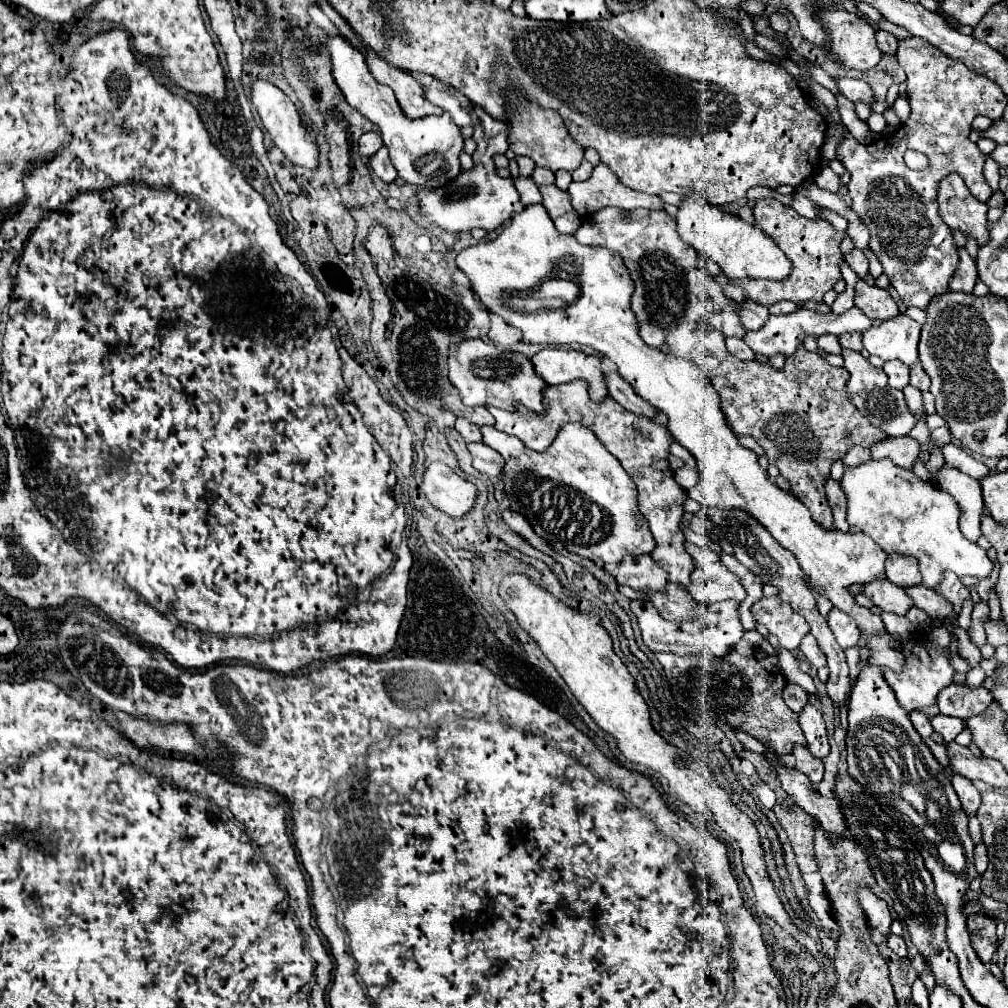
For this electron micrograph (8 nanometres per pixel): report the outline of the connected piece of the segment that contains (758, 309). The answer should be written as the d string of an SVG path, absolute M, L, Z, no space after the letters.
M745 299L745 303L737 303L737 315L745 329L759 329L765 325L765 319L769 317L769 307Z

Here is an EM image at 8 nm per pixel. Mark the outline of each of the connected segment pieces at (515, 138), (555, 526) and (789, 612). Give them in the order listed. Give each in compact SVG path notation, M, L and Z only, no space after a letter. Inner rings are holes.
M537 103L529 105L529 123L511 123L509 125L509 147L515 151L515 155L527 155L535 161L537 167L545 167L549 171L573 171L583 161L583 147L577 147L569 135L565 135L565 125L561 123L559 115L553 115L553 111L545 111L543 107L537 107Z
M581 423L563 425L553 445L545 453L531 451L521 443L521 439L501 433L493 425L483 425L481 435L483 443L495 449L505 459L501 481L505 483L509 509L521 513L529 521L533 531L549 545L563 547L567 553L575 553L587 559L601 559L603 563L619 563L625 555L647 555L655 549L655 541L647 527L647 521L639 517L637 489L633 479L589 427Z
M761 597L753 607L751 613L757 623L765 625L771 635L775 635L781 643L781 647L795 651L799 647L799 641L803 635L809 633L807 621L797 615L789 603L769 597Z

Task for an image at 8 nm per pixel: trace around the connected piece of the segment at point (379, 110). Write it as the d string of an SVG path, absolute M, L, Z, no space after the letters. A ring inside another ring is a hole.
M327 33L325 49L337 87L343 91L349 105L353 105L361 115L371 119L381 129L383 143L389 149L389 157L397 167L401 179L421 187L441 187L441 183L447 183L449 179L453 179L453 175L457 175L457 171L461 171L459 153L463 149L463 137L459 133L459 127L449 119L449 113L443 113L439 117L431 115L415 121L405 119L401 107L397 107L397 99L391 87L379 83L369 73L361 51L355 49L343 35ZM439 159L441 163L437 163Z

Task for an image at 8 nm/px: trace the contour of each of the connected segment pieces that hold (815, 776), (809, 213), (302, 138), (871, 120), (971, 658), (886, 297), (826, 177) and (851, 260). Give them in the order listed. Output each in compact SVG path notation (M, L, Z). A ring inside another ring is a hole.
M795 745L793 747L793 757L795 757L795 769L805 773L813 783L819 783L823 779L823 763L813 757L807 747L803 745Z
M799 193L793 195L793 203L791 203L791 207L793 207L799 215L803 215L803 217L807 217L807 219L815 219L815 217L817 217L817 209L815 209L815 205L813 205L807 197L803 197L803 195L799 195Z
M253 79L251 81L251 101L253 101L265 129L269 131L273 145L277 145L293 165L315 169L317 167L315 133L301 121L297 107L291 103L291 99L281 89L277 89L273 83L263 81L263 79Z
M871 113L867 120L867 124L872 132L880 135L886 127L886 120L882 114Z
M957 627L957 629L955 629L955 637L957 637L957 642L959 643L959 655L966 660L971 667L979 667L982 659L980 650L971 643L966 630Z
M863 279L857 283L857 293L855 293L855 305L869 317L869 319L879 319L887 321L893 317L899 317L899 305L893 301L887 289L881 289L877 285L867 285Z
M829 167L825 169L819 169L815 175L813 175L813 181L817 187L823 187L831 193L839 193L839 187L841 187L841 179L837 173L833 173Z
M853 249L853 251L845 253L845 263L847 263L853 271L857 271L857 275L859 275L859 277L865 277L865 275L867 275L869 263L867 263L867 257L863 255L863 251Z

